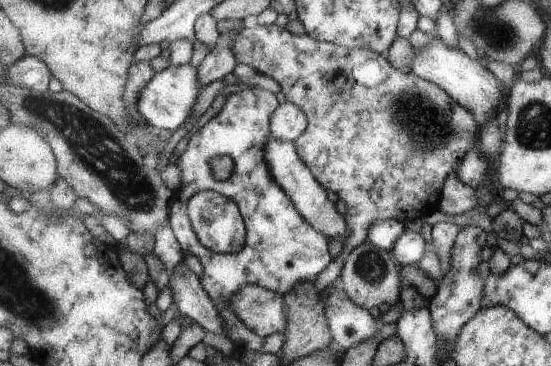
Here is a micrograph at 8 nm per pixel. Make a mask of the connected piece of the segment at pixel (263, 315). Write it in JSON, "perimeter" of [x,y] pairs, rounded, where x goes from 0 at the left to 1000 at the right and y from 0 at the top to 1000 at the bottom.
{"perimeter":[[[457,776],[443,781],[417,820],[417,844],[463,913],[483,921],[521,902],[519,825],[510,801]]]}

